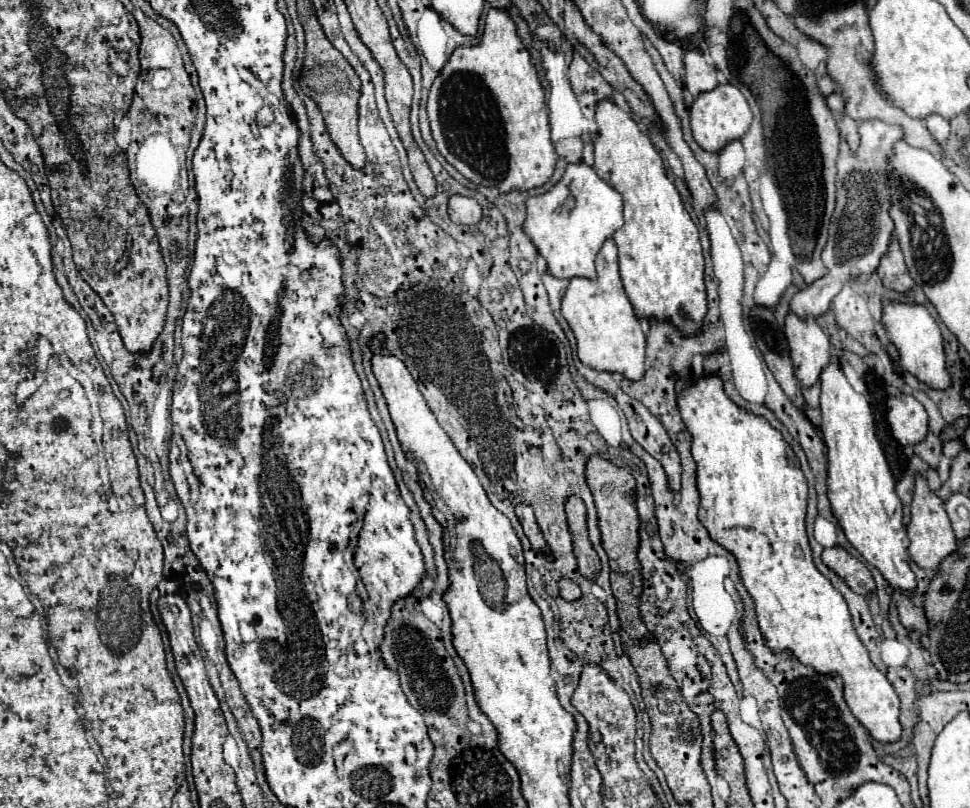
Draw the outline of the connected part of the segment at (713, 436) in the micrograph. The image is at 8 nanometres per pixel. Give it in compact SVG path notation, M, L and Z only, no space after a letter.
M702 375L696 381L692 377L676 377L676 399L682 421L692 433L692 455L698 465L698 491L702 497L698 517L708 529L710 537L736 555L742 583L756 601L758 623L768 645L774 651L790 649L796 657L800 657L800 661L804 661L804 665L814 667L818 673L840 673L844 679L848 707L870 731L872 739L880 743L898 741L902 737L900 699L888 677L874 667L868 651L856 637L844 597L812 561L804 527L808 487L798 457L778 429L774 429L764 417L738 407L724 393L722 379L718 375Z

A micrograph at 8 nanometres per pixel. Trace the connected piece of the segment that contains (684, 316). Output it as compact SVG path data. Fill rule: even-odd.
M610 99L596 103L598 137L594 141L594 171L624 199L624 225L614 233L620 275L638 317L670 319L684 335L696 335L706 313L704 257L698 227L686 211L680 193L668 179L664 163L650 137Z

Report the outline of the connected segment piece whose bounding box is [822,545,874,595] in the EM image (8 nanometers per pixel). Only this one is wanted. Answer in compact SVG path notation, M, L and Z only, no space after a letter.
M836 545L836 547L824 549L822 561L840 577L844 577L844 581L850 585L852 591L860 595L868 595L874 591L874 577L868 571L868 567L856 557L852 557L844 547Z

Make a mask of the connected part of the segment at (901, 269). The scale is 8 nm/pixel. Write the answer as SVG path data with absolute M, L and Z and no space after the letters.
M892 241L884 261L880 263L878 277L882 279L884 287L888 287L892 291L898 291L898 293L908 293L914 287L914 281L908 273L908 267L904 263L904 255L900 251L898 241Z

